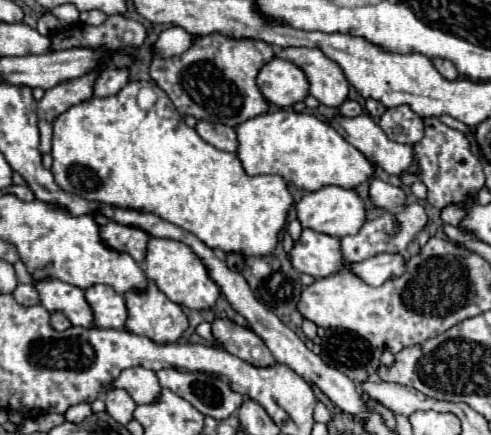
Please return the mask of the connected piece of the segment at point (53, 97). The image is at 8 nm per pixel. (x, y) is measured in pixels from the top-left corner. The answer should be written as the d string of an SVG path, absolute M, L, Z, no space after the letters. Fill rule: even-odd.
M89 71L83 77L59 83L51 89L45 91L37 115L39 115L39 129L41 129L41 143L39 143L39 151L45 155L51 151L51 125L53 125L53 117L51 117L51 109L53 115L61 115L63 111L67 111L69 107L89 101L93 97L93 83L97 81L97 73Z

